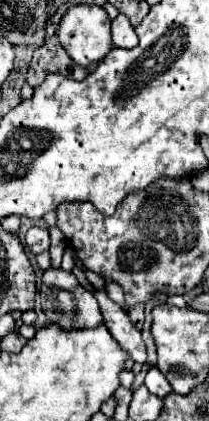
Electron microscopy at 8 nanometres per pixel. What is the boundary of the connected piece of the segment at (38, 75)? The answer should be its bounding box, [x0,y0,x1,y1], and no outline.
[27,36,87,86]

